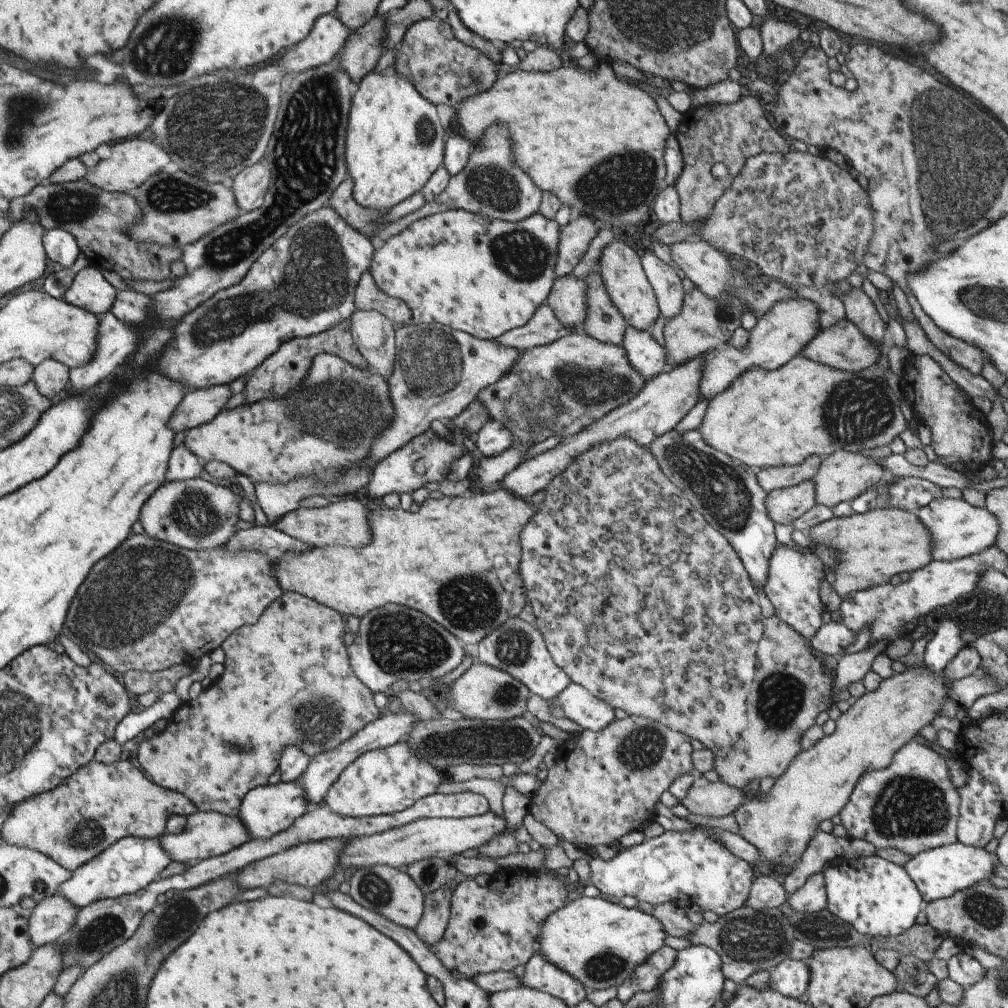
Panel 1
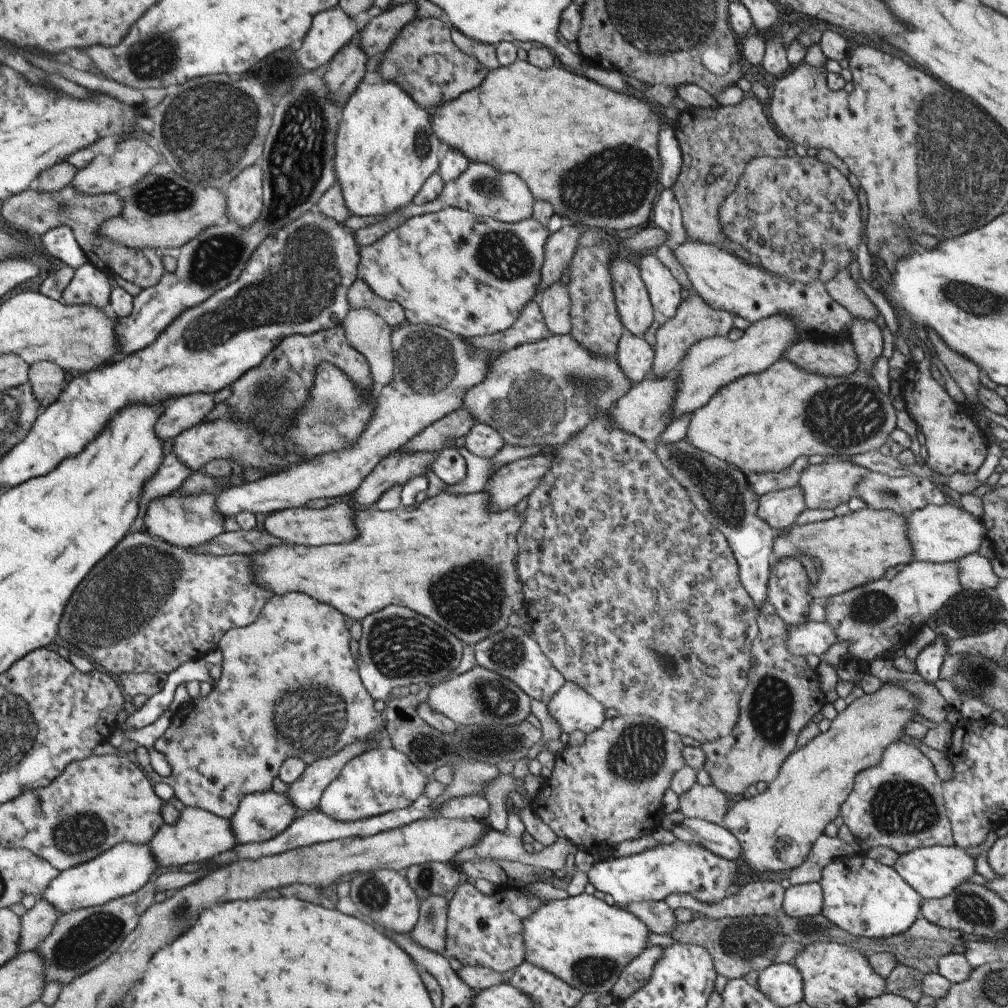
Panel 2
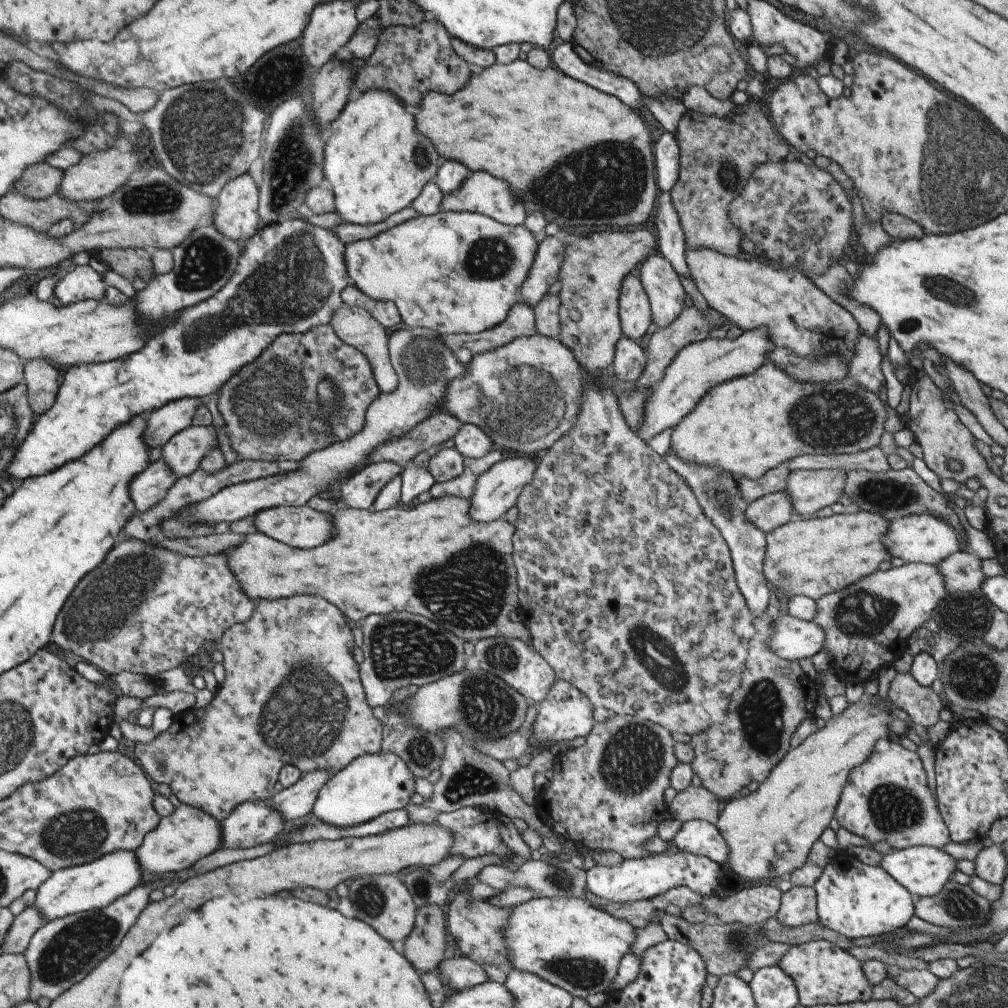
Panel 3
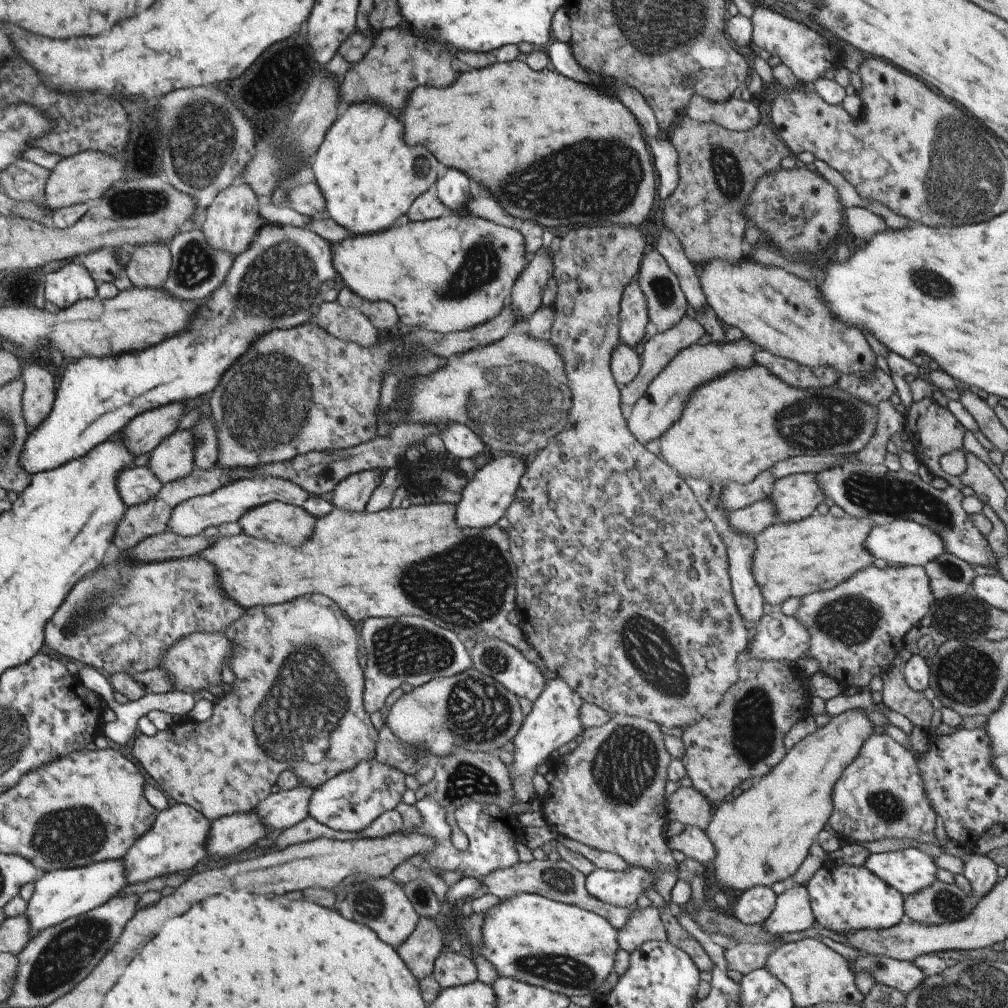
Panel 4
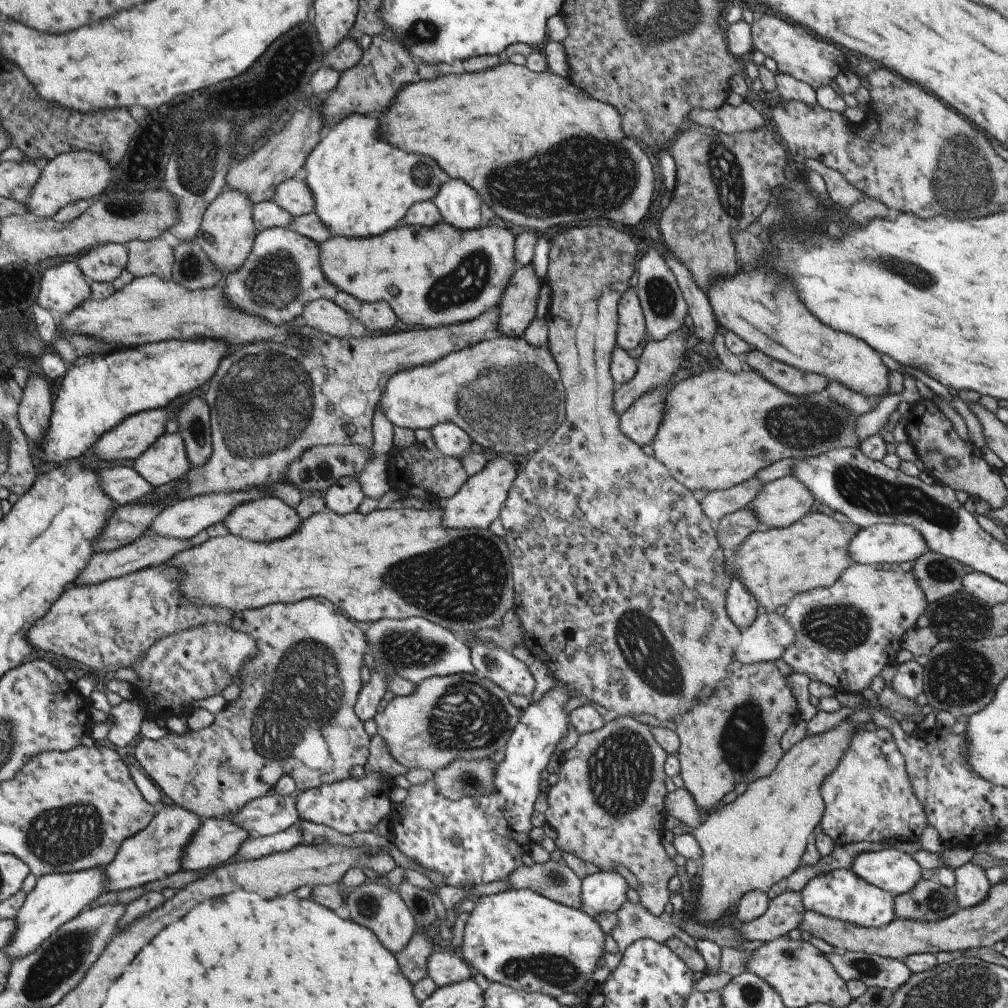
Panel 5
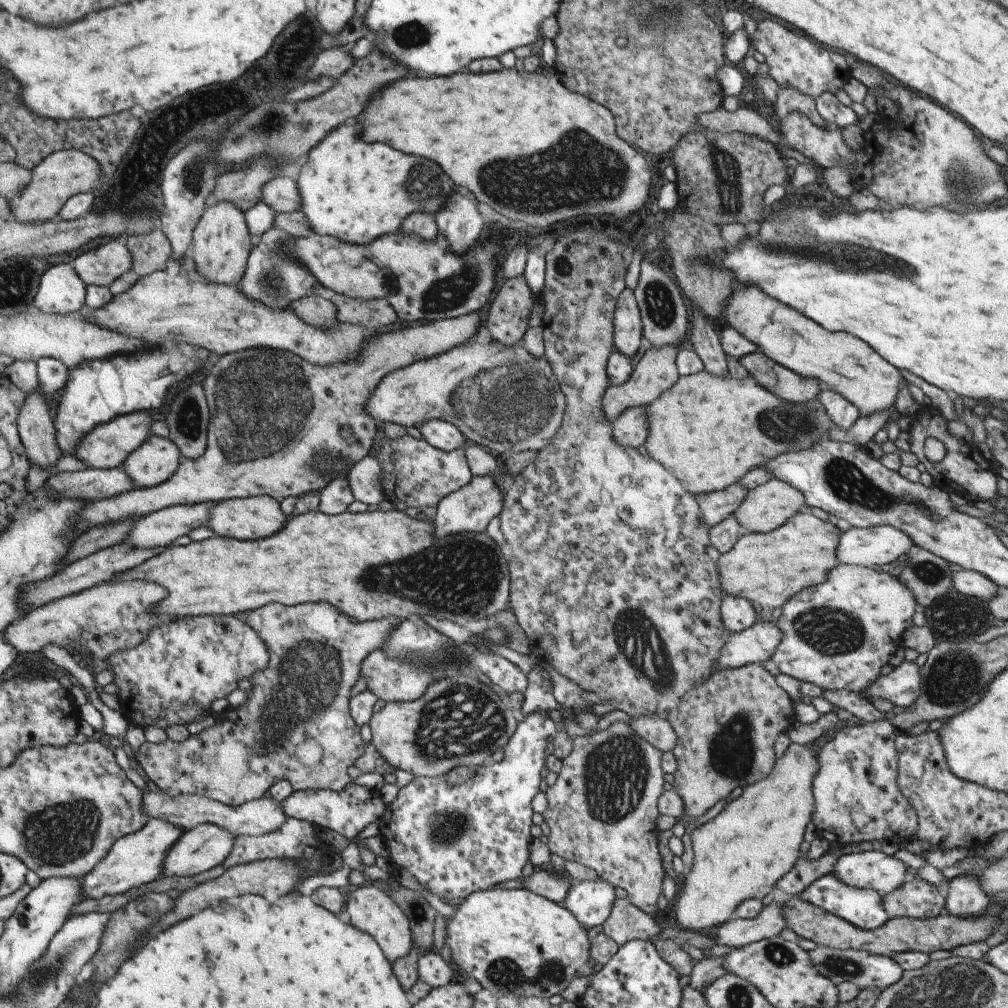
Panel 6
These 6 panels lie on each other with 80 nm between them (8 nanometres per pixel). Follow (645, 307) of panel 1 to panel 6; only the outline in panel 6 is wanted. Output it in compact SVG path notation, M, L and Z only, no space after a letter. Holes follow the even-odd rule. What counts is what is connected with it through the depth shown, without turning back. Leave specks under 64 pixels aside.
M627 287L615 301L612 327L614 348L630 359L641 346L642 324L634 294Z

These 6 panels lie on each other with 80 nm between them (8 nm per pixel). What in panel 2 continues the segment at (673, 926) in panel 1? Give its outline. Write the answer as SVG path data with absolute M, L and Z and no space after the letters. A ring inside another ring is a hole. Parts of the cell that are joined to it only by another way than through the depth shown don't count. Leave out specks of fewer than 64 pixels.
M627 902L625 912L631 912L637 920L641 920L654 934L665 934L675 926L674 910L665 902Z

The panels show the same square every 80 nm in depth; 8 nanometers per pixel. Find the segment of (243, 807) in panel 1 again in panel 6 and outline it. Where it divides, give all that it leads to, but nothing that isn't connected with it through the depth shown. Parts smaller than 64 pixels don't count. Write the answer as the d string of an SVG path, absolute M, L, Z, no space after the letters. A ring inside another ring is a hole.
M203 823L182 833L178 841L165 855L162 862L162 874L165 876L193 876L204 873L209 868L222 864L233 846L235 835L224 828L211 823Z

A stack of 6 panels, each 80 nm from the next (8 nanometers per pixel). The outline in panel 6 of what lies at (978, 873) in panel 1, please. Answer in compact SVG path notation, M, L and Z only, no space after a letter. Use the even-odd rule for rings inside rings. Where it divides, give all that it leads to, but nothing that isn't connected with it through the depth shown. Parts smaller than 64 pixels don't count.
M861 851L840 856L831 873L845 884L873 889L884 895L911 878L905 872L907 867L893 855L881 851Z

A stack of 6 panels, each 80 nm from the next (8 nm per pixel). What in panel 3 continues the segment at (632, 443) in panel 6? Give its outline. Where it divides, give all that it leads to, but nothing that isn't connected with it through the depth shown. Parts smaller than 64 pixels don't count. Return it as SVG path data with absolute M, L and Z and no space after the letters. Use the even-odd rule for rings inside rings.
M755 327L743 331L737 338L708 338L684 346L675 355L671 364L667 366L661 380L651 388L652 393L646 399L642 411L644 418L640 421L640 428L635 434L643 441L651 439L655 434L662 432L665 428L675 427L676 424L688 413L691 412L696 404L707 394L707 391L725 381L731 381L735 377L754 373L761 367L766 360L769 351L775 348L770 341L768 330L765 327Z

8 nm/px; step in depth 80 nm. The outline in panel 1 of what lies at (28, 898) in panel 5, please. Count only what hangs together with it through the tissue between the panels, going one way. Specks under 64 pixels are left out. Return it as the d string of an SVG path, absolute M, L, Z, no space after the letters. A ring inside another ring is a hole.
M131 836L121 838L92 860L71 870L67 880L57 886L55 894L63 896L63 900L69 900L77 908L99 900L131 895L154 881L169 862L169 856L163 854L161 850L159 837L149 840L136 839Z

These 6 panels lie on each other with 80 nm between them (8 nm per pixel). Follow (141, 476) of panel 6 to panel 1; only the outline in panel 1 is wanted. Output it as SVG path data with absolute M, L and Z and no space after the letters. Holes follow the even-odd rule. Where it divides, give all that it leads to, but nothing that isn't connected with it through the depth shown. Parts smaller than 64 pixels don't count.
M319 354L312 360L310 368L307 370L307 376L303 378L303 382L295 388L295 392L287 392L285 396L281 398L275 398L275 400L259 400L255 404L247 404L237 406L232 410L225 410L225 412L218 413L212 420L207 423L201 424L200 426L195 426L194 428L188 429L187 436L185 440L181 442L187 452L191 452L193 456L197 456L199 460L204 463L209 462L209 460L217 460L231 466L235 473L242 474L246 476L252 485L257 484L257 482L271 482L271 484L285 484L289 480L295 480L295 478L301 478L301 476L321 476L323 480L333 480L337 478L337 474L341 474L343 470L347 470L351 464L357 464L361 462L367 452L369 452L369 446L371 442L375 442L377 434L389 424L387 420L393 416L393 406L391 406L391 398L387 398L387 382L385 378L379 376L379 374L373 373L369 368L355 368L351 364L341 360L339 356L333 356L333 354Z

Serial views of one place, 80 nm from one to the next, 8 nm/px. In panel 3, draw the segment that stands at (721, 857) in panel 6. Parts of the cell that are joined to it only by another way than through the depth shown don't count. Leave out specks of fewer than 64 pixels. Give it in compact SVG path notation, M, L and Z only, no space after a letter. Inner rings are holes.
M864 696L849 703L843 712L826 720L823 728L807 736L799 746L791 747L769 771L767 778L758 784L755 791L739 799L729 799L725 803L714 825L718 828L720 837L727 843L726 862L739 881L767 882L775 878L786 878L790 872L803 866L811 845L819 838L823 829L828 827L829 820L834 818L834 810L847 782L849 771L868 759L876 741L894 738L887 727L887 722L893 718L889 713L891 706L895 707L891 701L887 701L887 698L869 702Z

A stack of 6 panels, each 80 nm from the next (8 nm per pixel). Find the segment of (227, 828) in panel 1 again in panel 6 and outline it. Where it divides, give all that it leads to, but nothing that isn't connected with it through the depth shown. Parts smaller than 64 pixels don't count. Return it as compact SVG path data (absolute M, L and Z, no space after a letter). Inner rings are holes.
M161 817L150 818L139 830L118 838L109 852L83 877L84 898L101 898L106 894L121 894L129 888L160 878L167 851L176 844L183 830Z

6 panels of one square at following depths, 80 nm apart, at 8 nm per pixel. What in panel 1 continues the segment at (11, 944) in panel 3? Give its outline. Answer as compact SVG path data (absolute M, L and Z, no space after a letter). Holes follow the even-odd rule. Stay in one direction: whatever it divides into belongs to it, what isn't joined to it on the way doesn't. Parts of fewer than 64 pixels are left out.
M54 893L43 898L27 918L27 934L31 946L55 943L73 926L77 912L79 908L73 906L69 900L63 900L63 896Z

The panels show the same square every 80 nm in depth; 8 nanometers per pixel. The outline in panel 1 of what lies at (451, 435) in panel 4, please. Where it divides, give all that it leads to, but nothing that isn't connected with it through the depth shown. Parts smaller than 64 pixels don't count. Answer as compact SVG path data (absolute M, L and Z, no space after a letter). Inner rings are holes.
M493 421L485 422L471 439L475 444L474 451L483 458L497 456L514 443L510 430Z

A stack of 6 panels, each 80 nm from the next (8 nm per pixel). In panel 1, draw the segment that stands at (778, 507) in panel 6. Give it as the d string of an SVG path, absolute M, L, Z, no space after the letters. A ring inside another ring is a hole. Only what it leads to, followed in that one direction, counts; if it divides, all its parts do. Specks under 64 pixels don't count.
M837 450L828 456L825 456L815 472L815 476L809 478L809 482L813 482L813 496L815 496L815 504L824 505L831 509L840 502L850 503L854 498L871 490L875 484L881 483L886 478L883 468L873 462L871 458L865 458L859 453L845 452L845 450Z

